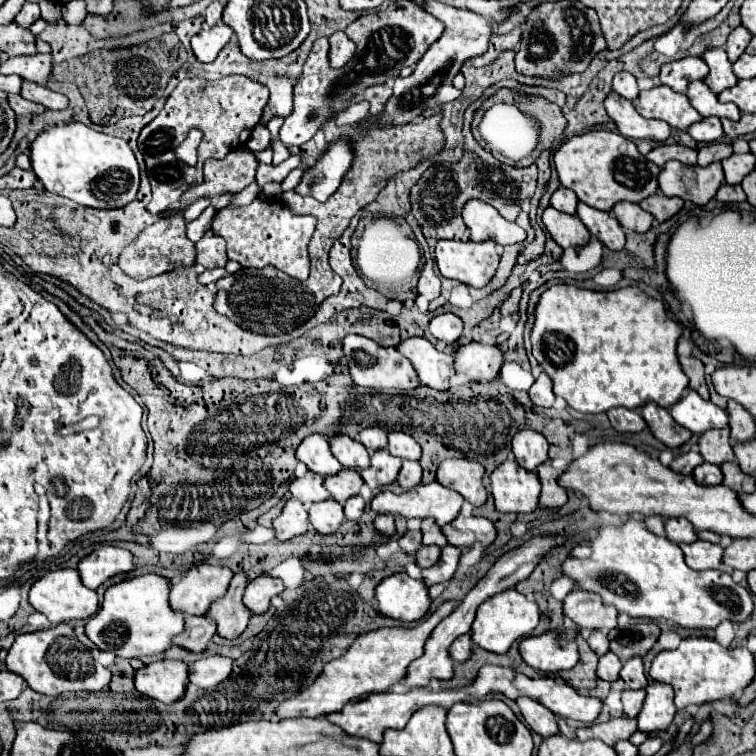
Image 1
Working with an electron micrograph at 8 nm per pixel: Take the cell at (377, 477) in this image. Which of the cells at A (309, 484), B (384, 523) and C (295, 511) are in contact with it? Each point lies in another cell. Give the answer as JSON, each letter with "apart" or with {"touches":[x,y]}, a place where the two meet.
{"A":"apart","B":"apart","C":"apart"}

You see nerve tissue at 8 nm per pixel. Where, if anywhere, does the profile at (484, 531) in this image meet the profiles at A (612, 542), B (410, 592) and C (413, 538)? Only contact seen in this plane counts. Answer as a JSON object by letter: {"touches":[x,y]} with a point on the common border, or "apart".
{"A":"apart","B":"apart","C":"apart"}

